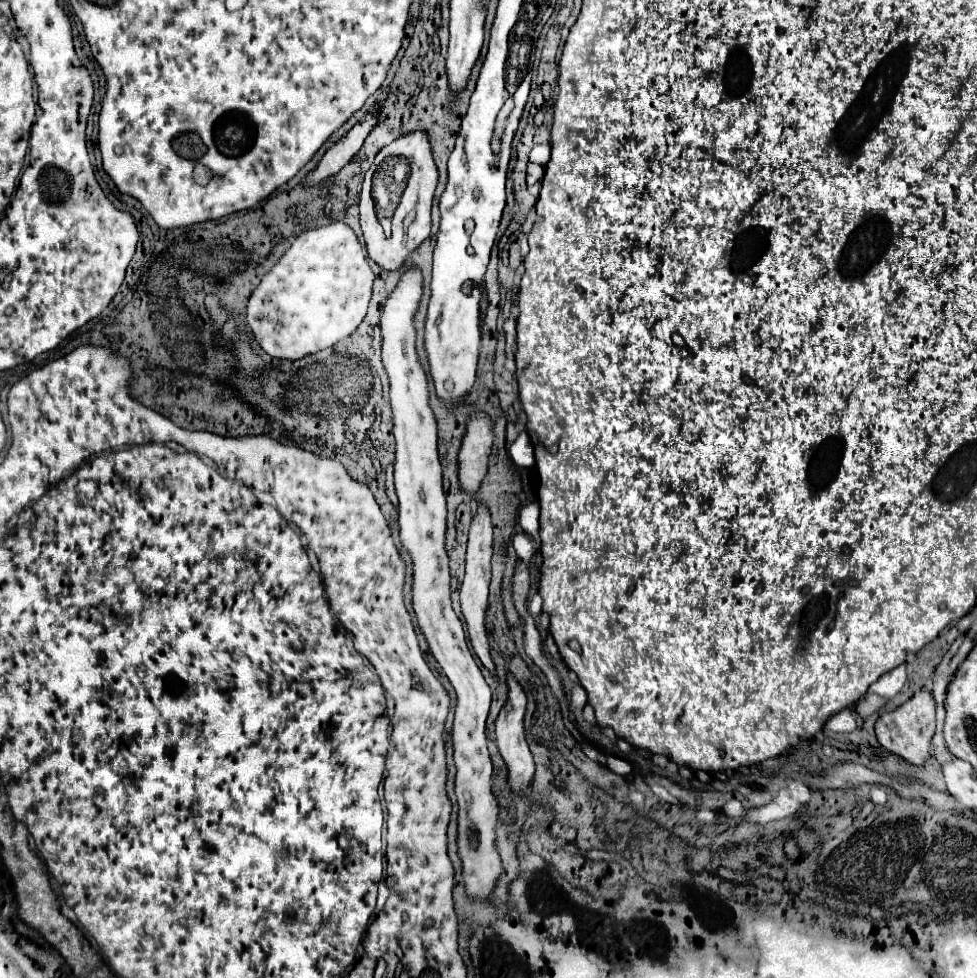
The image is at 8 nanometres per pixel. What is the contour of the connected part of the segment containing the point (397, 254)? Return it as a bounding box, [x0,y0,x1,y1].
[359,130,439,272]

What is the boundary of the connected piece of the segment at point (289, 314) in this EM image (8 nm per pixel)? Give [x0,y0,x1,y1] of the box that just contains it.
[247,222,373,360]

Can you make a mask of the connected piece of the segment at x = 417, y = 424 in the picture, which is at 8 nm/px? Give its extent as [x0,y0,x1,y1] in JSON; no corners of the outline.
[383,270,503,900]

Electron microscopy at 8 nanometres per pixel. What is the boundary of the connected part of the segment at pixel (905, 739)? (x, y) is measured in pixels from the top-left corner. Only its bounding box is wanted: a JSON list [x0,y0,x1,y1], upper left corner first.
[875,690,935,766]

